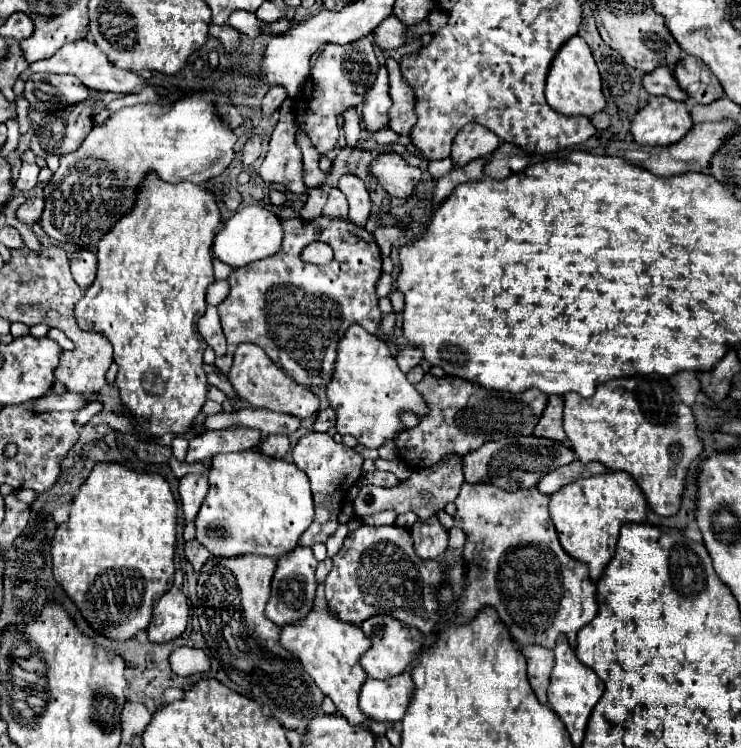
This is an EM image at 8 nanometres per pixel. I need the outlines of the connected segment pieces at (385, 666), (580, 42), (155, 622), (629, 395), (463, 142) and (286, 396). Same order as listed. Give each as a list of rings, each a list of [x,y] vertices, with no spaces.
[[[374,615],[374,617],[368,617],[360,627],[364,635],[368,635],[368,639],[372,641],[372,647],[360,657],[360,665],[364,667],[366,675],[374,679],[390,679],[394,675],[404,673],[410,667],[410,661],[414,659],[416,651],[424,645],[424,637],[420,631],[416,631],[414,635],[408,625],[396,621],[394,617]]]
[[[580,35],[570,37],[560,47],[556,57],[552,59],[550,69],[548,69],[548,77],[546,77],[546,91],[544,93],[546,93],[548,105],[562,115],[592,117],[594,113],[598,113],[606,107],[606,99],[604,99],[604,93],[602,93],[602,81],[600,81],[596,61],[592,57],[592,51],[590,51],[588,43]]]
[[[172,587],[154,605],[154,615],[148,625],[148,639],[154,643],[166,643],[180,637],[188,623],[186,595]]]
[[[658,373],[610,379],[606,383],[600,383],[596,387],[596,393],[588,399],[580,397],[578,393],[566,393],[564,395],[564,431],[568,435],[568,441],[576,457],[582,463],[600,461],[612,471],[630,473],[640,485],[640,489],[644,491],[650,507],[658,515],[664,515],[664,517],[670,517],[678,511],[682,491],[684,491],[686,471],[690,469],[690,465],[698,459],[702,451],[702,443],[696,435],[696,423],[694,423],[694,415],[690,407],[678,399],[670,381]]]
[[[468,123],[460,133],[454,137],[452,143],[452,159],[456,165],[466,165],[472,159],[492,155],[500,145],[500,139],[488,131],[480,123]]]
[[[240,343],[234,353],[232,371],[226,375],[226,379],[232,383],[236,397],[246,401],[252,407],[258,409],[270,409],[286,415],[294,415],[298,419],[306,419],[312,413],[318,411],[320,401],[318,397],[304,385],[296,383],[292,377],[288,377],[258,345],[252,343]]]

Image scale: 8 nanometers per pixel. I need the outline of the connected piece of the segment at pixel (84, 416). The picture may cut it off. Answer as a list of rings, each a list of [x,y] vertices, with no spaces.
[[[90,401],[90,403],[86,403],[84,407],[80,407],[78,411],[76,411],[76,421],[80,423],[80,425],[84,425],[84,423],[88,423],[96,413],[100,413],[103,409],[103,404],[100,401]]]

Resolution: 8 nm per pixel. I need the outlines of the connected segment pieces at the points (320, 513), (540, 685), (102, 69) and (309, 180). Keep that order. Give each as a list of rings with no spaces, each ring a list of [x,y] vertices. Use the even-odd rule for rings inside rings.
[[[312,431],[304,437],[300,437],[296,447],[292,449],[292,461],[298,465],[298,469],[302,469],[308,475],[310,485],[312,485],[314,507],[316,507],[314,521],[302,533],[300,545],[312,547],[316,543],[326,543],[328,537],[338,529],[338,515],[348,497],[346,493],[348,493],[350,485],[356,483],[362,475],[362,457],[354,449],[350,449],[342,443],[336,443],[328,433]]]
[[[526,645],[522,647],[522,653],[528,661],[528,681],[538,697],[540,703],[548,703],[546,691],[548,691],[548,679],[554,665],[554,653],[550,649],[544,649],[540,645]]]
[[[80,39],[80,41],[74,41],[74,43],[68,43],[64,45],[54,57],[50,59],[42,59],[42,61],[36,61],[30,65],[30,69],[34,73],[66,73],[66,75],[74,75],[78,77],[86,87],[90,89],[96,89],[96,91],[114,91],[114,93],[134,93],[134,91],[140,91],[146,81],[134,73],[134,71],[128,71],[128,69],[116,69],[108,57],[98,49],[98,45],[94,41],[88,41],[88,39]]]
[[[298,131],[296,133],[296,145],[298,149],[302,151],[304,155],[304,185],[310,189],[310,187],[320,187],[324,183],[324,173],[320,171],[318,167],[318,159],[320,159],[320,153],[316,151],[316,147],[312,145],[312,141],[306,137],[306,133]]]

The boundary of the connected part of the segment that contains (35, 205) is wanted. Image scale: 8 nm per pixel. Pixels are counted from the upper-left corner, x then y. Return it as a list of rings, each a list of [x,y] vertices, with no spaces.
[[[28,199],[26,203],[22,203],[16,211],[16,217],[18,221],[26,223],[26,225],[32,225],[34,221],[40,219],[40,213],[44,209],[44,201],[42,199]]]

